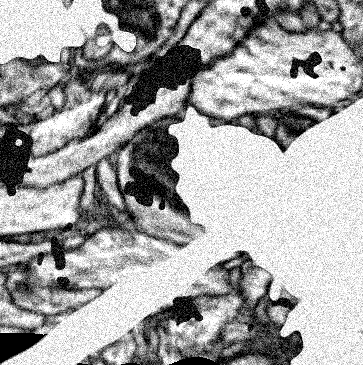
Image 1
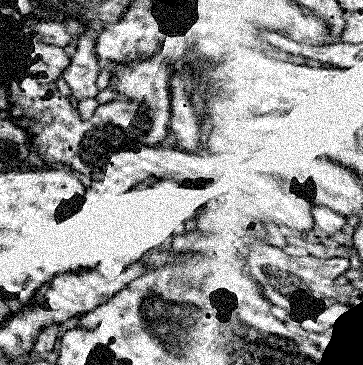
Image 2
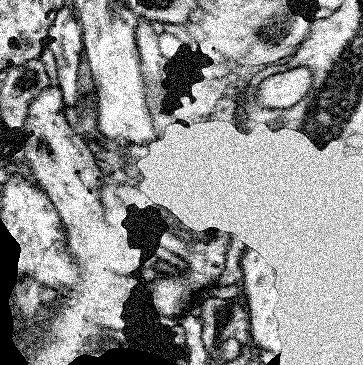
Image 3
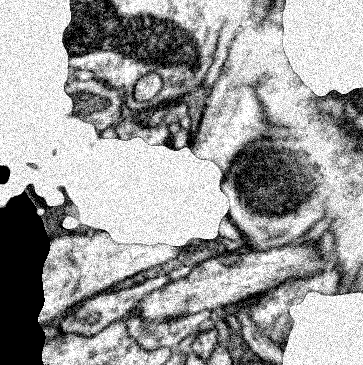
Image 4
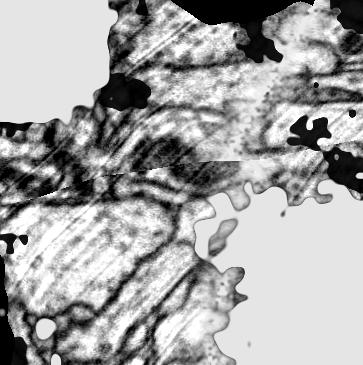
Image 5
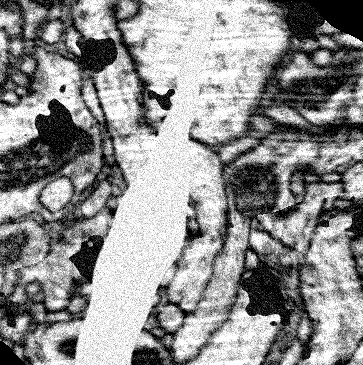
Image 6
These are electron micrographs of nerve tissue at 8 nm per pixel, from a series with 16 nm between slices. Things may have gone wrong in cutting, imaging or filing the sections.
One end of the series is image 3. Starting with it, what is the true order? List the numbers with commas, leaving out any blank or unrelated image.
3, 5, 6, 1, 4, 2

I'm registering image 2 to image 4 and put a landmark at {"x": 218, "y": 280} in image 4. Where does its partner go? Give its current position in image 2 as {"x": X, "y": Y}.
{"x": 209, "y": 23}

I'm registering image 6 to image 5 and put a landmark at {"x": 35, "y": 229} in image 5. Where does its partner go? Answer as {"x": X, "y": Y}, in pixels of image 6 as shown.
{"x": 249, "y": 35}

